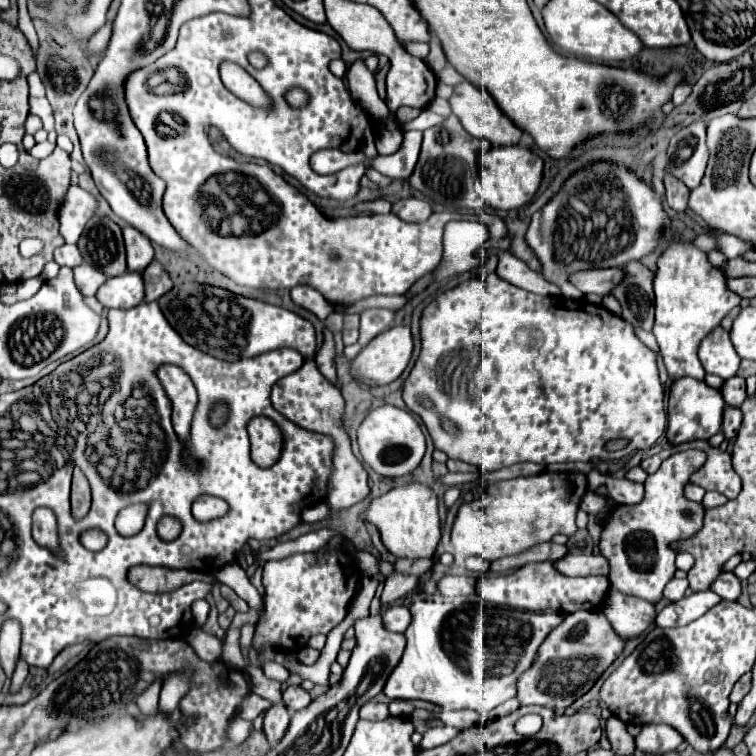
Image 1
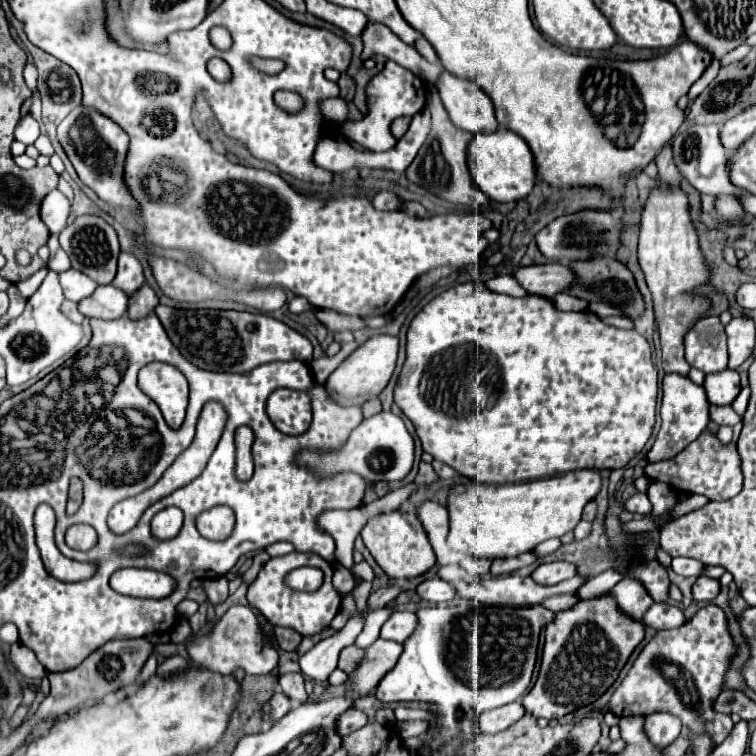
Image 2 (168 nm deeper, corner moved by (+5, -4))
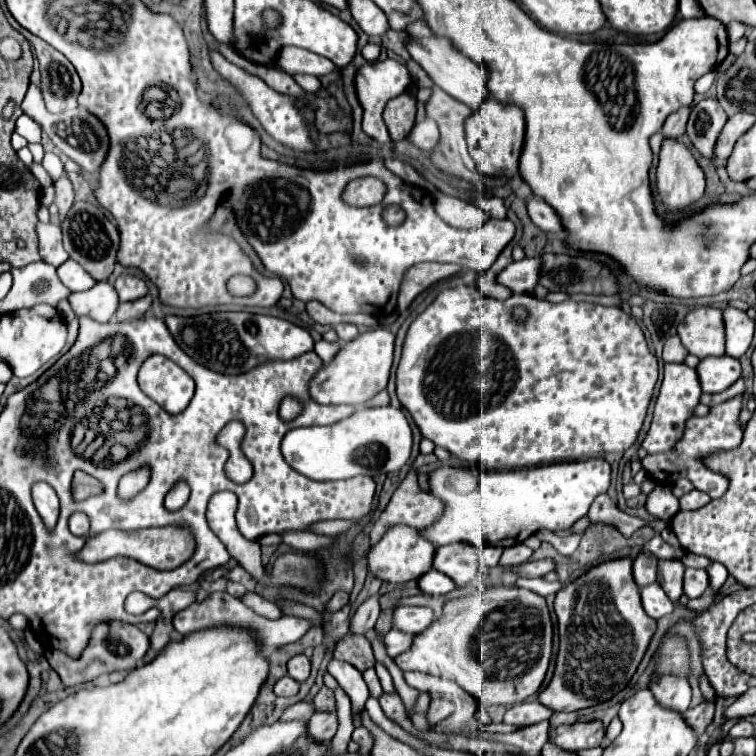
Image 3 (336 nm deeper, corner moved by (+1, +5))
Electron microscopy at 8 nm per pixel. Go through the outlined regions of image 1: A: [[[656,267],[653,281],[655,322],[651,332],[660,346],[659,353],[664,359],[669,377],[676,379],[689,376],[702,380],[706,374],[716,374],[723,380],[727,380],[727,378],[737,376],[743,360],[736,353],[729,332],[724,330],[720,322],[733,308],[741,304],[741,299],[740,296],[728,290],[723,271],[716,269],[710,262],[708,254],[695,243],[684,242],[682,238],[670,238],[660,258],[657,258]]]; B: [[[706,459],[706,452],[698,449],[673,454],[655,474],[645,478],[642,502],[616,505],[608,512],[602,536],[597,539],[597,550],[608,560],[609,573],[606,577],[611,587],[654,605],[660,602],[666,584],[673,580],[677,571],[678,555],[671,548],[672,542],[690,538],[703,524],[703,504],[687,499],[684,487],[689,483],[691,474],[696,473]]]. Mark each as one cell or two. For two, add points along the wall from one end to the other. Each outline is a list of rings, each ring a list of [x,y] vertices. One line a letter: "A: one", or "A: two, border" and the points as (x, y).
A: two, border (719, 325), (716, 325), (696, 347), (696, 356), (707, 373)
B: one

